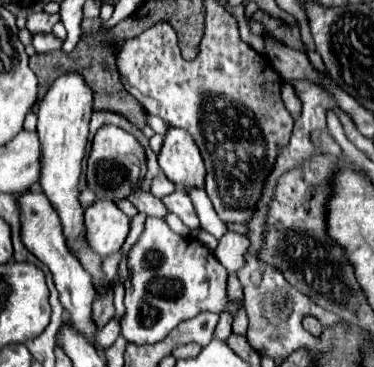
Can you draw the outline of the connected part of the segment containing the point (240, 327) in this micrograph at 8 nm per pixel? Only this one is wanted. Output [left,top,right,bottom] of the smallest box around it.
[232,310,248,336]

